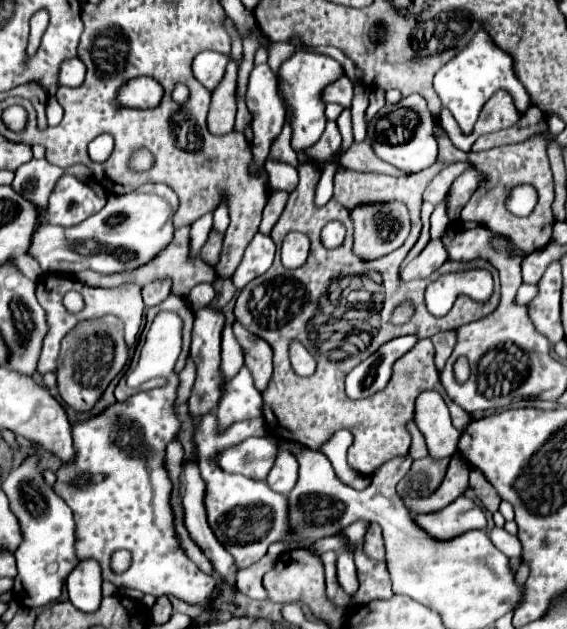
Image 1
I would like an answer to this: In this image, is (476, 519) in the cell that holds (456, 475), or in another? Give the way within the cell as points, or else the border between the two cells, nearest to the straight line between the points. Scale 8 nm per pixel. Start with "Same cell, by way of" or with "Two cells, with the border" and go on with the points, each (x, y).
Two cells, with the border (414, 515), (426, 514), (442, 510), (444, 507), (449, 506), (451, 502), (454, 502), (459, 496), (467, 494)

